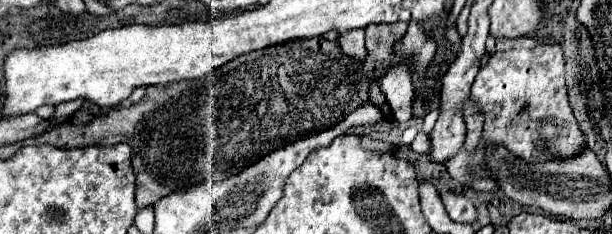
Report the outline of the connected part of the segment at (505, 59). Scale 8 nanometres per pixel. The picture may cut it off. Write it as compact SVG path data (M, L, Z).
M496 38L496 50L490 54L486 66L478 70L470 96L476 110L484 114L480 144L474 152L462 148L456 156L446 160L444 166L448 174L466 188L470 188L470 178L490 174L482 152L488 144L500 144L526 162L566 160L582 154L588 148L586 136L570 108L564 76L564 52L554 38Z

